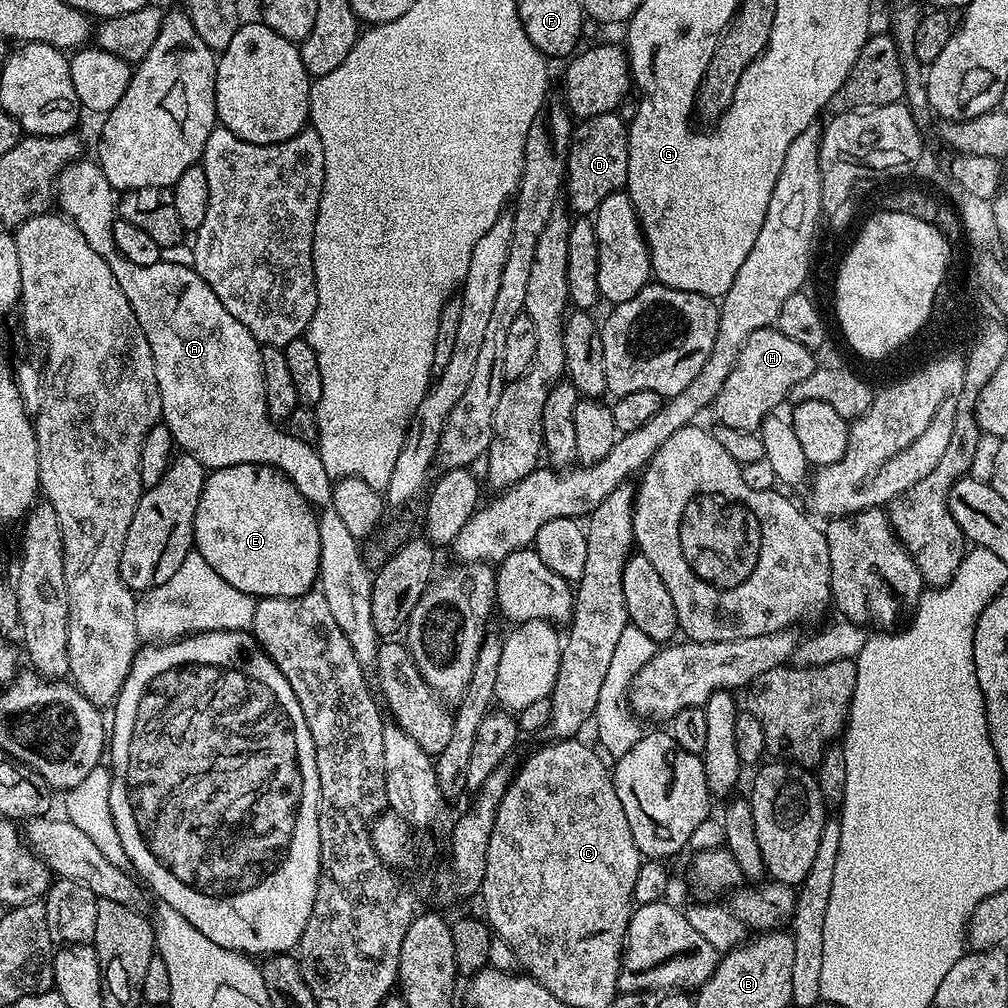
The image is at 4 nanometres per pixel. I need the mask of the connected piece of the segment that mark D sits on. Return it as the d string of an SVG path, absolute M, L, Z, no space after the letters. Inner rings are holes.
M607 112L606 114L598 114L597 116L591 116L589 120L580 120L572 129L572 141L568 147L568 171L566 173L566 200L568 196L567 207L576 214L592 214L595 213L596 207L602 202L602 198L606 198L612 192L619 192L628 183L628 124L620 117L620 114L616 112Z

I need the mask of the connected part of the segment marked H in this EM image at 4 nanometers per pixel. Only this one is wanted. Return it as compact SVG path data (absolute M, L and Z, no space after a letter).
M774 326L754 330L754 334L750 334L740 347L738 362L734 362L730 378L726 378L726 382L722 382L722 390L718 390L715 419L734 430L756 432L763 420L773 415L780 403L788 400L790 390L814 374L818 360L812 356L815 356L813 349L794 342L794 338L786 338L786 334Z

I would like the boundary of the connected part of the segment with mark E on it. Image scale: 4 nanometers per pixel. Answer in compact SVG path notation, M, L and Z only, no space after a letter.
M243 464L242 466L226 466L225 468L217 468L209 471L204 477L204 485L202 486L202 498L198 498L198 510L194 518L194 548L195 551L202 554L202 558L206 558L206 562L210 562L210 566L214 566L214 570L222 578L226 578L226 582L230 582L230 586L237 593L245 592L251 598L263 598L265 596L301 596L307 592L313 591L314 585L317 583L319 574L319 522L317 513L311 504L306 502L306 498L302 498L302 494L298 494L298 490L294 486L294 482L290 482L288 476L284 476L277 468L271 468L265 464Z

